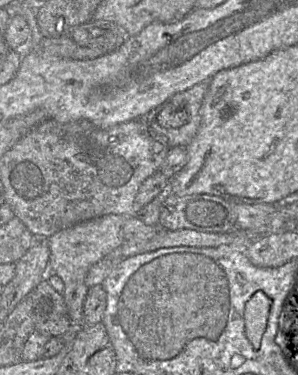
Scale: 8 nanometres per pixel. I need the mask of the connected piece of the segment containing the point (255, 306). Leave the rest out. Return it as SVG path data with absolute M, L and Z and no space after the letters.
M257 291L245 305L244 322L248 340L254 348L261 345L267 328L271 309L271 299L262 291Z

